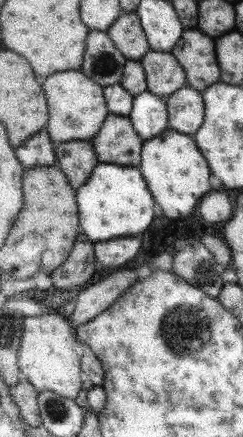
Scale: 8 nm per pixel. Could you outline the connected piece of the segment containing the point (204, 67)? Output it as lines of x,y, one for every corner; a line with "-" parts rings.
197,28
185,29
171,52
184,70
185,86
201,93
220,80
214,38

